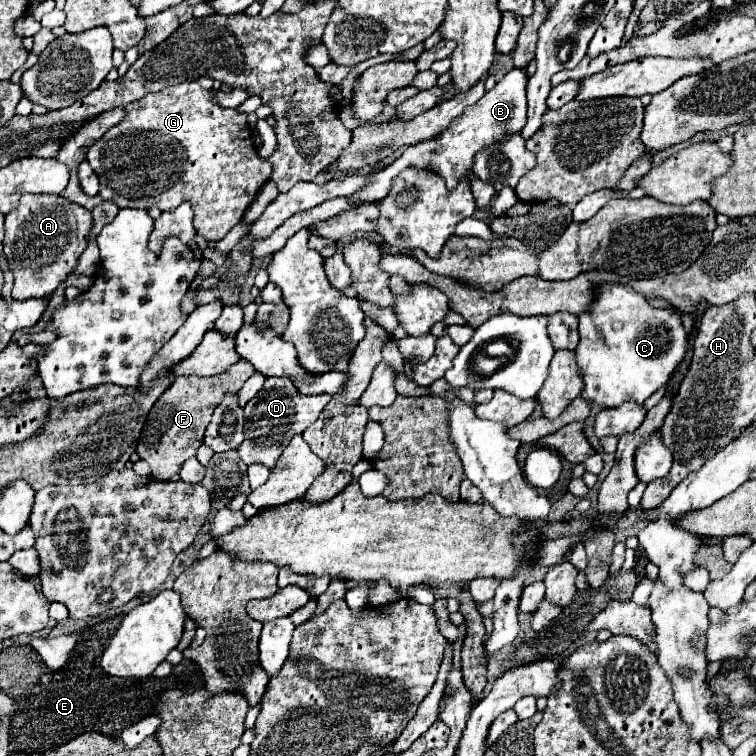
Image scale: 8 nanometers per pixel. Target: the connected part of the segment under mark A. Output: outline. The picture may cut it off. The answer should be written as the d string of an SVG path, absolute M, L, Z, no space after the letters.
M24 195L14 211L6 215L4 255L14 273L14 299L48 297L74 273L80 255L88 247L94 225L92 213L62 195Z

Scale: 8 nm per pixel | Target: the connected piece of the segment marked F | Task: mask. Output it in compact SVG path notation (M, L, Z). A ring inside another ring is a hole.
M238 361L226 373L216 377L198 377L198 375L180 375L154 403L150 415L144 423L142 435L136 445L136 453L140 459L148 461L152 469L152 477L158 481L168 481L174 473L180 471L182 463L196 455L204 439L204 429L210 423L210 415L214 407L222 401L226 391L240 391L244 381L254 375L254 367L248 361Z

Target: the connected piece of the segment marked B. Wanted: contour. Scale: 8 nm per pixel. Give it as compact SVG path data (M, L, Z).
M514 67L496 83L496 87L492 91L486 91L486 95L476 105L472 105L458 119L454 119L454 123L450 123L448 129L444 129L442 133L438 133L438 137L434 137L426 143L408 147L392 165L378 171L374 175L372 183L368 183L360 191L356 191L350 199L352 201L380 201L382 197L388 195L388 191L392 187L392 179L406 167L434 169L436 173L440 173L444 177L444 181L450 189L456 187L456 183L462 177L472 175L470 169L472 169L476 151L480 151L486 145L492 145L496 141L502 141L506 137L506 133L520 133L520 129L526 125L526 83L528 83L526 69Z

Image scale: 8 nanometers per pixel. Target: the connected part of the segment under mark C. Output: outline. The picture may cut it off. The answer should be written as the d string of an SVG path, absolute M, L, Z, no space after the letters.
M606 283L600 287L592 309L580 315L576 363L584 381L582 397L602 409L620 407L626 401L642 405L670 381L676 367L684 361L686 349L688 333L678 311L652 307L630 285Z

